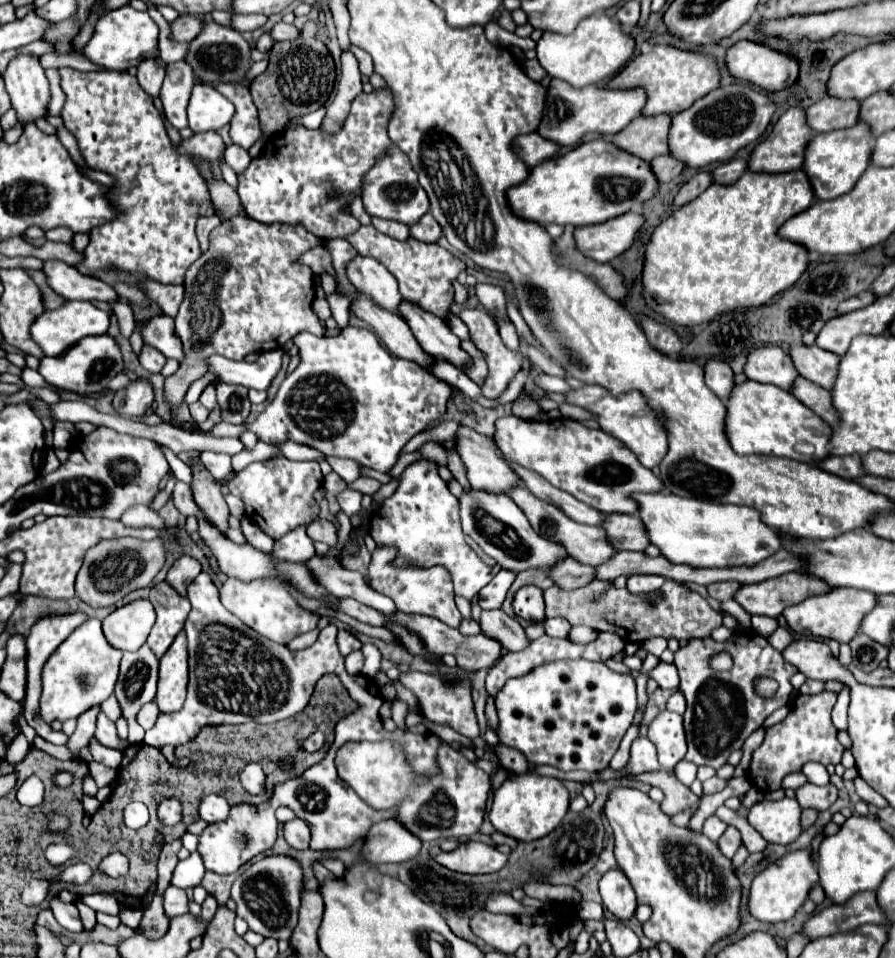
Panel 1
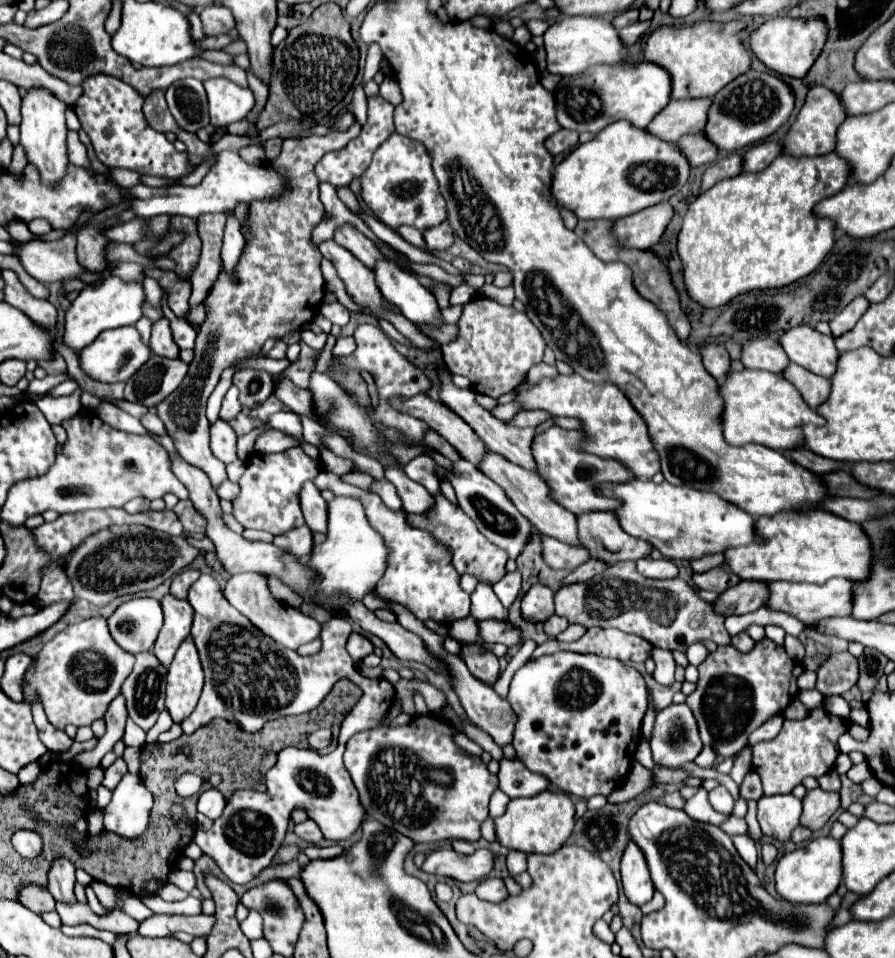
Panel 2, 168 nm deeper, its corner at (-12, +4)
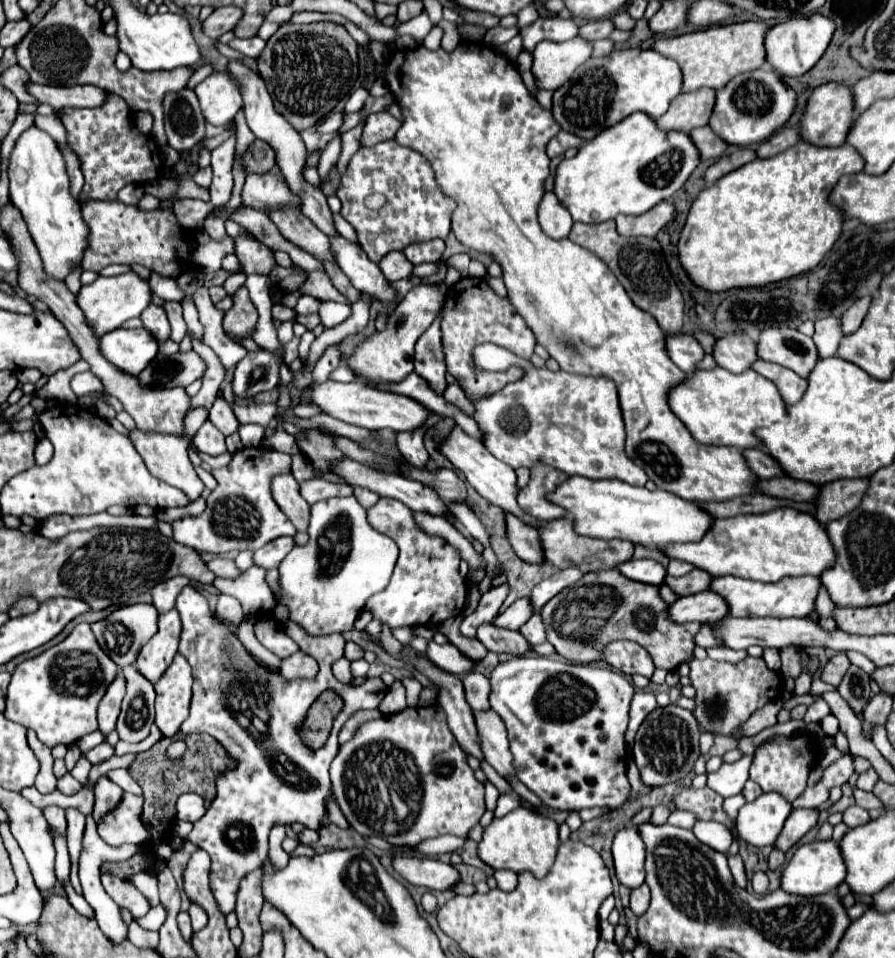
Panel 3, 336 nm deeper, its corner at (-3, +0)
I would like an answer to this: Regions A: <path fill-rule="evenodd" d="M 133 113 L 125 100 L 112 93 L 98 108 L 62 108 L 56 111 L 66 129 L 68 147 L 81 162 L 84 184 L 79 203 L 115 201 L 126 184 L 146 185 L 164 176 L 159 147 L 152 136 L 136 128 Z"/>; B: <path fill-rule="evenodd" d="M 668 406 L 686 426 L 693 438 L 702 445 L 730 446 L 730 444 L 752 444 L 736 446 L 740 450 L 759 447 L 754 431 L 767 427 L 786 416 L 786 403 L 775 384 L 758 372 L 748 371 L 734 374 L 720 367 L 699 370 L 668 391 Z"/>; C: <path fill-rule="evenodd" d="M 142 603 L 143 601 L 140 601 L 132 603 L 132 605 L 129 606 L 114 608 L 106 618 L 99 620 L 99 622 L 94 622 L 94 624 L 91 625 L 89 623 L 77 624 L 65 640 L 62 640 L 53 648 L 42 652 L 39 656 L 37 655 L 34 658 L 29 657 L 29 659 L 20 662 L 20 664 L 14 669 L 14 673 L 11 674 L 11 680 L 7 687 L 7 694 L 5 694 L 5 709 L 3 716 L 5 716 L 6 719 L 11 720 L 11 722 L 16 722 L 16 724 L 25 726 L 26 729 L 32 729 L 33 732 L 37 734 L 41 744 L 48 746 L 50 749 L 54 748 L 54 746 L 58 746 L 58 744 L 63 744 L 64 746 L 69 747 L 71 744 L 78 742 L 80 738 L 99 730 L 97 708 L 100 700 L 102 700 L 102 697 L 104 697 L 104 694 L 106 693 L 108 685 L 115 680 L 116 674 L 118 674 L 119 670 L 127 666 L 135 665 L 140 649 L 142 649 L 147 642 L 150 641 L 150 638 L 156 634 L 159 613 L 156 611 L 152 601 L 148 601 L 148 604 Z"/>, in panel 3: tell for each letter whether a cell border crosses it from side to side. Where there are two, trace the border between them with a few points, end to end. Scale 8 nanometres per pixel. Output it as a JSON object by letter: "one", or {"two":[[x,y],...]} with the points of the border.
{"A":"one","B":"one","C":{"two":[[91,625],[91,632],[99,647],[120,669]]}}

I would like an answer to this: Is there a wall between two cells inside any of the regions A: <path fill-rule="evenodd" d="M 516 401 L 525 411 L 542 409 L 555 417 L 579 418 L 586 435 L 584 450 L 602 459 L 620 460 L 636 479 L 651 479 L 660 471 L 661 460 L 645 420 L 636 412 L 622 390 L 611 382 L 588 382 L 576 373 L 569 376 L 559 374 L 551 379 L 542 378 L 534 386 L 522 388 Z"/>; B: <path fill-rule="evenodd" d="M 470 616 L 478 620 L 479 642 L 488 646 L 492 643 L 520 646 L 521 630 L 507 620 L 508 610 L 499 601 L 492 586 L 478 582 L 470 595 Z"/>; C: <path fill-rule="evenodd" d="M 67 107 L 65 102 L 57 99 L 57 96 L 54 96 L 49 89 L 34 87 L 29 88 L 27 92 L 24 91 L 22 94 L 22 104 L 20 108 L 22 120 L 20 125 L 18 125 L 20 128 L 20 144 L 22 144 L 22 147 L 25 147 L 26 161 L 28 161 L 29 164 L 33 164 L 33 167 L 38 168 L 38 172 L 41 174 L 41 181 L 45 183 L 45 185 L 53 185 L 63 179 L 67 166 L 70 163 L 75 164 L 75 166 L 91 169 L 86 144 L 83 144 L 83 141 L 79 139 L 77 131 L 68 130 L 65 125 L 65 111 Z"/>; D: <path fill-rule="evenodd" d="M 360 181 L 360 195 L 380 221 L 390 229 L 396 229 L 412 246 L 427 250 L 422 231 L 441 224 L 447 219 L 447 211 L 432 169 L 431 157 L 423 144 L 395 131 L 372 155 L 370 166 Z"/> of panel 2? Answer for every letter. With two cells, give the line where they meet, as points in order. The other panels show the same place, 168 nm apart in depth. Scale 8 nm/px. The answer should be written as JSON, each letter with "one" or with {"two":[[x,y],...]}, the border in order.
{"A":"one","B":{"two":[[506,619],[490,618],[478,621]]},"C":{"two":[[68,130],[65,136],[65,146],[70,162]]},"D":{"two":[[396,229],[401,224],[408,224],[417,227],[421,231]]}}

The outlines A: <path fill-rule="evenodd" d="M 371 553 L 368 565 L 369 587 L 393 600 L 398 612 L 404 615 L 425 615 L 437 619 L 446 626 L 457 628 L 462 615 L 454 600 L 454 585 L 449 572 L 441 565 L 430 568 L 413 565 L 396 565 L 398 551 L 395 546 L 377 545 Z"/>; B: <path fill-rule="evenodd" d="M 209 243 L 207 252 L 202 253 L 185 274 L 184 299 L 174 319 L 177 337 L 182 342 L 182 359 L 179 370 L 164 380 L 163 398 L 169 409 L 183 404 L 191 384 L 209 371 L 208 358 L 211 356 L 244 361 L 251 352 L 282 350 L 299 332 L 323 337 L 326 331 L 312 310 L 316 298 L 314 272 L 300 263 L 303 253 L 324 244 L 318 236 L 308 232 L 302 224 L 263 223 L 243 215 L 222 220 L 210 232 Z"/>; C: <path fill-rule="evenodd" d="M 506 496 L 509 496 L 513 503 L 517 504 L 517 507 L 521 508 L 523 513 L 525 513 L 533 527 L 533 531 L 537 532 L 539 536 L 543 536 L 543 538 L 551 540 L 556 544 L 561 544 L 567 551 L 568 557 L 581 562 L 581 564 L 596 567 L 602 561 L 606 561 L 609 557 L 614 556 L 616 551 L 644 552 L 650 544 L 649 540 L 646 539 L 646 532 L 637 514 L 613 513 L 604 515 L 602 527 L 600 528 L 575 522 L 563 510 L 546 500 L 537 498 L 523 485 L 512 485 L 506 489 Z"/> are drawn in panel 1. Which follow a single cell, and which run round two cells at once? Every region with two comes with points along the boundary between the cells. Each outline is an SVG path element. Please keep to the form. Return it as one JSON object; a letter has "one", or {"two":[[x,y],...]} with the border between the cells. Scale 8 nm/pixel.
{"A":"one","B":"one","C":{"two":[[601,528],[609,545],[615,551]]}}

